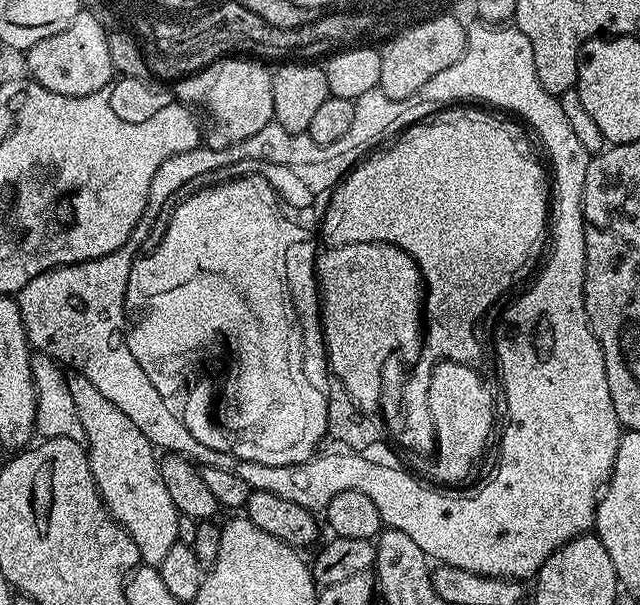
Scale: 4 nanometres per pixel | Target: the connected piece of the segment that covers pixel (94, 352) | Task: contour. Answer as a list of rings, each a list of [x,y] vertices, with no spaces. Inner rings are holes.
[[[475,24],[475,26],[472,27],[471,31],[468,34],[468,44],[464,48],[464,52],[460,56],[460,60],[456,60],[456,64],[450,65],[449,68],[444,68],[444,72],[438,73],[437,76],[432,76],[432,80],[428,80],[428,84],[424,84],[424,88],[422,88],[422,98],[424,100],[432,100],[433,102],[436,102],[439,104],[470,104],[470,103],[485,104],[487,107],[497,108],[499,111],[509,112],[511,115],[519,114],[519,116],[518,115],[514,115],[514,116],[517,116],[519,119],[521,119],[521,121],[525,123],[525,125],[529,127],[529,129],[533,131],[535,135],[537,135],[536,133],[538,133],[539,136],[542,137],[542,146],[544,149],[546,149],[546,154],[547,154],[547,155],[545,154],[545,157],[548,159],[548,162],[549,162],[548,157],[550,157],[550,162],[552,165],[554,165],[554,174],[552,170],[552,193],[549,195],[549,198],[548,198],[548,238],[549,238],[549,241],[551,240],[554,241],[554,243],[552,243],[551,246],[550,246],[550,243],[548,246],[548,254],[550,250],[550,259],[547,260],[546,267],[544,267],[542,270],[542,275],[540,275],[539,278],[536,279],[535,282],[531,284],[530,291],[528,291],[527,294],[520,295],[519,298],[516,299],[515,302],[512,303],[511,306],[508,307],[507,310],[503,312],[502,319],[500,319],[498,322],[498,331],[496,331],[494,334],[494,350],[496,353],[498,353],[498,366],[500,369],[502,369],[502,386],[504,389],[506,389],[506,431],[504,431],[502,434],[502,455],[500,455],[498,458],[498,471],[496,471],[495,474],[492,475],[491,478],[488,479],[487,482],[484,483],[483,486],[480,487],[478,491],[475,492],[475,494],[445,494],[445,492],[442,491],[445,489],[435,488],[433,485],[430,485],[431,487],[425,486],[425,484],[422,483],[420,479],[413,478],[413,476],[410,475],[408,471],[401,470],[401,468],[398,466],[385,466],[385,464],[382,462],[373,462],[372,459],[366,458],[370,456],[367,456],[365,453],[362,453],[362,452],[342,452],[346,454],[319,453],[317,456],[313,458],[309,458],[309,460],[307,460],[307,462],[305,462],[304,464],[288,464],[287,466],[269,466],[268,464],[251,464],[250,462],[247,462],[247,461],[234,461],[234,458],[223,457],[222,454],[211,453],[210,450],[206,450],[203,448],[203,446],[199,446],[199,443],[196,442],[194,438],[192,438],[190,434],[187,433],[187,429],[184,428],[184,424],[180,424],[179,421],[174,421],[171,415],[172,412],[170,412],[167,409],[167,405],[165,405],[164,401],[161,400],[160,395],[158,392],[156,392],[156,388],[154,387],[154,385],[151,383],[150,384],[146,383],[146,379],[148,378],[142,378],[141,372],[138,371],[138,366],[134,366],[134,358],[130,358],[130,354],[126,354],[126,346],[122,346],[122,338],[118,338],[118,326],[120,323],[122,323],[122,314],[121,314],[121,304],[123,304],[122,303],[122,286],[126,286],[126,266],[130,266],[132,256],[136,256],[138,254],[139,249],[142,245],[142,242],[144,240],[148,240],[150,231],[153,230],[154,225],[156,224],[156,216],[160,212],[160,208],[164,208],[164,204],[168,204],[168,200],[170,199],[172,195],[178,194],[180,192],[180,188],[184,188],[184,184],[188,184],[188,180],[196,180],[196,176],[204,176],[205,174],[213,175],[215,168],[224,168],[225,166],[231,166],[232,164],[236,164],[237,162],[245,162],[245,161],[267,162],[268,164],[276,164],[277,166],[289,166],[291,168],[303,168],[302,166],[308,166],[308,168],[317,168],[319,159],[331,158],[331,155],[342,154],[342,151],[351,150],[351,147],[357,147],[358,145],[360,145],[361,143],[365,143],[369,139],[375,139],[375,135],[383,134],[384,132],[390,134],[390,130],[389,130],[390,122],[394,122],[394,118],[398,118],[398,103],[400,103],[400,100],[391,100],[388,96],[384,96],[384,92],[382,90],[379,90],[379,89],[369,90],[368,92],[364,92],[364,96],[360,96],[359,98],[354,99],[354,107],[356,108],[356,116],[354,119],[352,119],[352,125],[349,126],[348,133],[346,133],[345,136],[342,137],[342,139],[336,140],[336,144],[332,144],[331,146],[321,146],[320,144],[316,144],[316,140],[312,140],[309,134],[307,133],[293,134],[292,132],[288,132],[285,128],[282,127],[281,124],[273,121],[273,122],[269,122],[269,124],[267,124],[267,126],[265,126],[264,128],[260,128],[260,132],[256,132],[252,136],[248,136],[247,139],[240,140],[238,143],[232,144],[230,147],[220,148],[219,151],[214,151],[212,148],[207,146],[207,144],[201,144],[199,146],[192,148],[191,151],[178,152],[176,155],[172,155],[168,157],[168,160],[164,160],[163,164],[160,165],[160,168],[156,170],[156,174],[152,176],[152,188],[148,192],[148,204],[144,204],[144,216],[140,216],[140,220],[137,220],[136,226],[132,228],[132,236],[128,236],[128,240],[124,243],[123,246],[121,246],[120,248],[116,248],[116,252],[112,252],[108,256],[100,256],[96,260],[88,260],[87,262],[77,262],[76,264],[72,264],[71,266],[58,266],[55,270],[49,270],[48,272],[44,272],[43,274],[41,274],[40,276],[36,276],[32,280],[28,280],[28,284],[24,284],[24,288],[18,291],[16,295],[16,301],[17,301],[18,307],[20,308],[20,316],[24,320],[24,328],[26,329],[26,338],[30,342],[31,347],[33,347],[33,349],[37,351],[37,353],[48,355],[49,358],[54,359],[55,362],[61,364],[63,367],[69,368],[69,366],[71,366],[69,368],[71,371],[80,373],[84,375],[88,380],[92,380],[92,384],[96,384],[97,390],[100,391],[104,396],[108,396],[108,400],[112,400],[112,404],[116,404],[116,408],[120,408],[120,412],[124,412],[124,416],[128,416],[128,420],[132,420],[132,424],[136,424],[136,428],[140,428],[140,432],[144,432],[144,436],[148,436],[148,440],[159,451],[169,452],[171,454],[181,454],[183,458],[189,458],[191,462],[197,464],[199,467],[211,466],[212,468],[224,468],[228,472],[236,472],[236,476],[240,476],[240,480],[244,480],[244,484],[248,484],[251,490],[267,490],[268,492],[272,492],[276,496],[284,496],[284,500],[292,500],[292,504],[300,504],[300,508],[308,508],[309,510],[312,510],[315,512],[325,511],[326,505],[330,503],[330,501],[332,500],[332,496],[336,496],[340,492],[352,492],[353,490],[355,490],[356,492],[364,492],[364,496],[369,496],[369,498],[372,499],[372,504],[376,504],[376,512],[380,512],[380,516],[382,517],[383,527],[386,527],[392,530],[399,530],[400,532],[404,532],[405,534],[407,534],[407,536],[412,541],[414,541],[414,543],[420,544],[420,548],[422,549],[422,551],[425,552],[427,558],[431,560],[437,560],[437,558],[439,558],[437,560],[439,563],[445,564],[447,566],[455,566],[456,568],[464,568],[468,572],[476,572],[477,574],[483,574],[484,576],[488,576],[489,578],[512,578],[515,580],[530,580],[530,579],[533,579],[535,575],[537,575],[539,568],[541,568],[542,565],[544,564],[544,560],[548,560],[548,556],[552,556],[552,552],[556,552],[560,547],[564,545],[564,543],[571,542],[571,540],[578,537],[579,534],[587,533],[587,531],[589,531],[591,527],[593,527],[594,513],[596,512],[596,508],[598,507],[598,500],[600,497],[599,491],[601,491],[603,487],[605,487],[606,483],[609,482],[610,480],[610,473],[612,472],[612,468],[614,467],[614,461],[616,460],[616,448],[620,444],[620,440],[622,439],[622,435],[624,433],[623,427],[620,425],[618,417],[616,416],[616,408],[612,408],[612,396],[608,392],[608,376],[604,372],[604,352],[600,348],[600,344],[598,343],[598,341],[596,340],[596,336],[592,332],[592,328],[590,327],[589,320],[586,319],[586,309],[584,308],[584,292],[582,291],[582,289],[584,288],[584,268],[586,267],[586,257],[584,256],[584,216],[582,215],[582,197],[584,196],[584,176],[588,173],[588,164],[590,163],[592,154],[591,154],[591,151],[586,150],[584,148],[584,144],[580,144],[580,139],[576,137],[576,132],[572,132],[572,124],[568,124],[568,116],[564,116],[564,108],[562,107],[561,101],[559,101],[559,99],[555,97],[555,95],[549,94],[548,92],[544,92],[544,88],[542,87],[542,85],[540,84],[540,80],[536,76],[536,60],[532,60],[532,44],[528,44],[528,36],[524,36],[524,32],[520,32],[518,30],[517,25],[514,25],[514,24]]]

